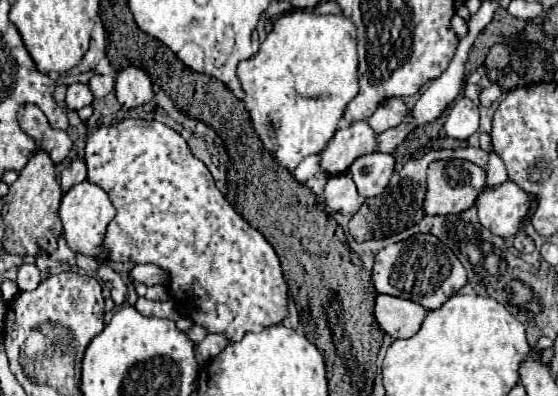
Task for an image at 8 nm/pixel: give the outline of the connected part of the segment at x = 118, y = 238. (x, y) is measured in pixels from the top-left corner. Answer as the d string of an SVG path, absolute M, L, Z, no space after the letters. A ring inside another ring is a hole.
M158 121L128 125L124 131L122 127L118 129L112 139L86 141L88 181L102 187L116 207L116 217L110 221L104 239L110 261L154 263L170 271L170 297L178 313L192 317L194 323L206 327L208 333L222 333L230 341L238 341L248 331L258 333L280 323L288 315L288 285L272 245L262 233L252 229L216 189L210 171L190 153L182 135Z

